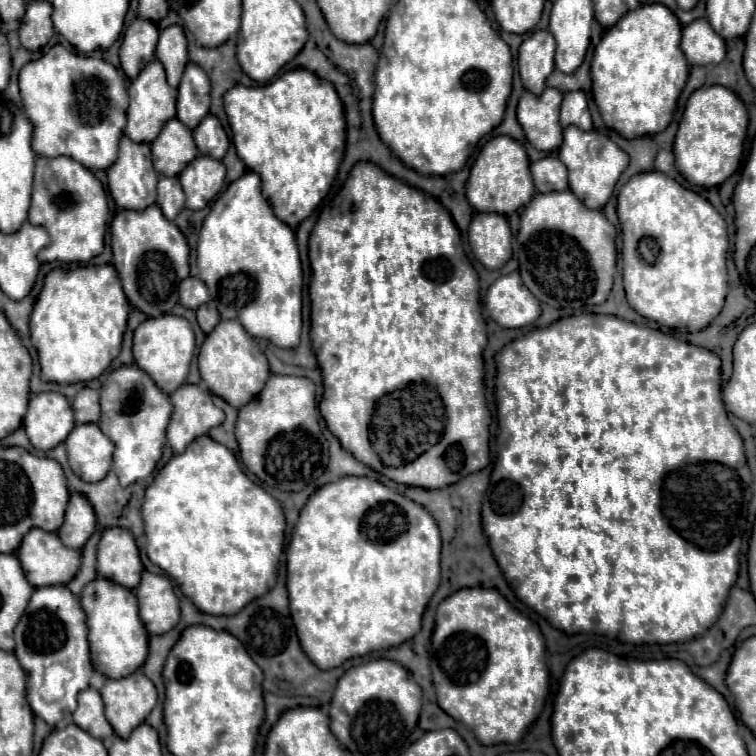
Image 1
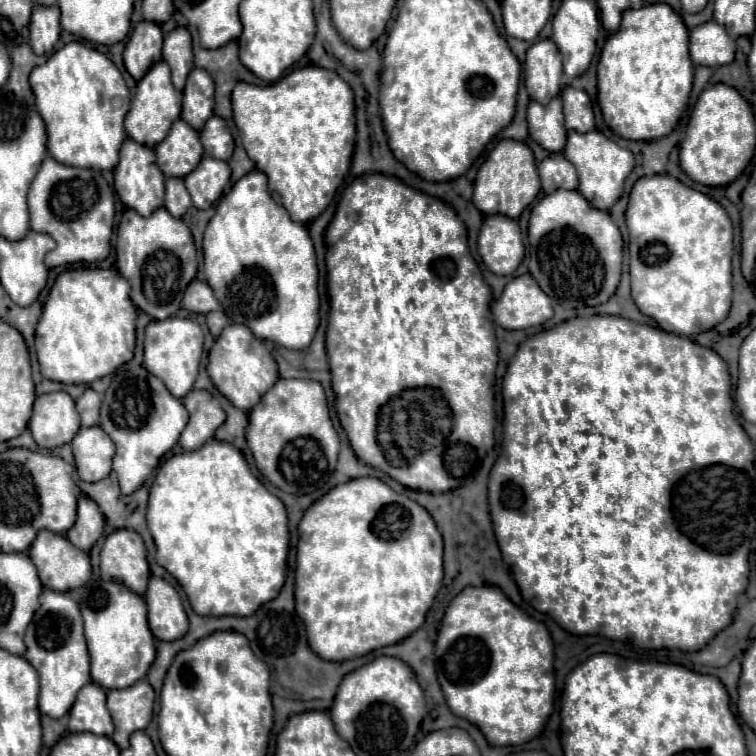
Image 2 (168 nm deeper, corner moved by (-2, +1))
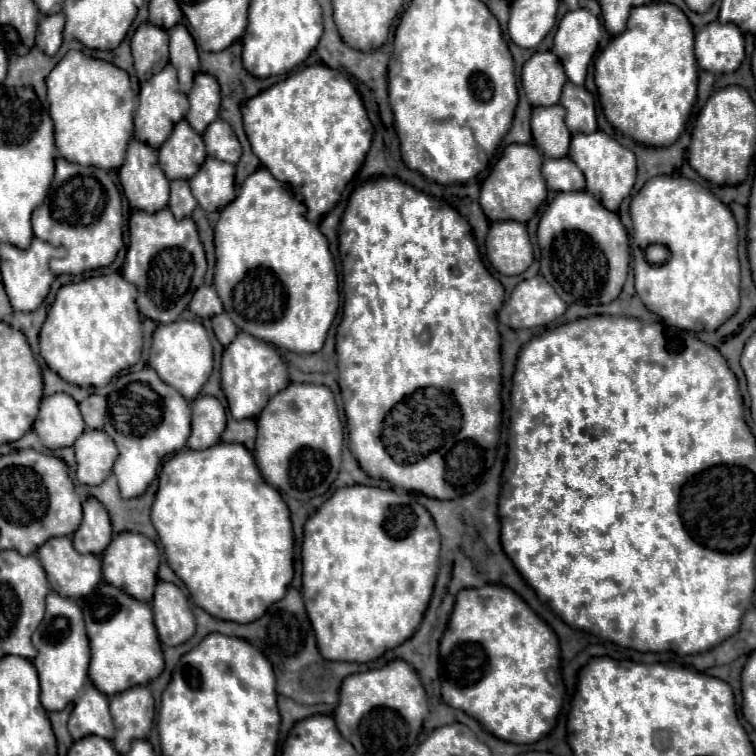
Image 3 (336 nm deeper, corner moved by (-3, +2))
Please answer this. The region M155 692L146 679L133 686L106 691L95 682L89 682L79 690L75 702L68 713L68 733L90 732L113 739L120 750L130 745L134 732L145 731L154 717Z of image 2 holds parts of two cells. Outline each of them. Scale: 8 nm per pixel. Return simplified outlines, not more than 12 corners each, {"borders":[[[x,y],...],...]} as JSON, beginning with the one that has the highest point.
{"borders":[[[146,679],[106,691],[120,750],[154,717],[155,692]],[[89,682],[68,713],[68,733],[112,738],[106,690]]]}

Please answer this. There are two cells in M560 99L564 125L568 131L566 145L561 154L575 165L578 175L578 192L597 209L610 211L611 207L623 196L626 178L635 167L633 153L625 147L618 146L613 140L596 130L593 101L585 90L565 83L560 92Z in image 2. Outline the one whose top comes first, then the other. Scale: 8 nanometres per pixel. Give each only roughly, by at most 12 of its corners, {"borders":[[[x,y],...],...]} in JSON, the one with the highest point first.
{"borders":[[[565,83],[560,99],[567,131],[596,129],[593,101]],[[596,129],[570,130],[561,154],[578,192],[610,211],[635,167]]]}

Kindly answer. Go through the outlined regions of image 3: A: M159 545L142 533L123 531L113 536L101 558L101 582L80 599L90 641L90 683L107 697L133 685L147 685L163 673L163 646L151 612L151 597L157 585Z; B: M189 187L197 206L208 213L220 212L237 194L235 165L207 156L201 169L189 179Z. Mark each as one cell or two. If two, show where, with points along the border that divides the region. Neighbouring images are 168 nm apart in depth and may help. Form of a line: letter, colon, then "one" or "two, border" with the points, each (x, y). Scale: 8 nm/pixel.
A: two, border (102, 579), (139, 600), (148, 602)
B: one

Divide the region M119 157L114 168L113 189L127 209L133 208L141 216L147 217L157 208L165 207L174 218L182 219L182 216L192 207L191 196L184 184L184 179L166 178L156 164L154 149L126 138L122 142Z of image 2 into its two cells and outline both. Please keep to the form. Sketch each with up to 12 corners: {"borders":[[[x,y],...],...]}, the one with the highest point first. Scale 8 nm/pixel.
{"borders":[[[126,138],[113,189],[141,216],[164,207],[156,152]],[[179,177],[166,178],[164,207],[174,218],[192,207]]]}

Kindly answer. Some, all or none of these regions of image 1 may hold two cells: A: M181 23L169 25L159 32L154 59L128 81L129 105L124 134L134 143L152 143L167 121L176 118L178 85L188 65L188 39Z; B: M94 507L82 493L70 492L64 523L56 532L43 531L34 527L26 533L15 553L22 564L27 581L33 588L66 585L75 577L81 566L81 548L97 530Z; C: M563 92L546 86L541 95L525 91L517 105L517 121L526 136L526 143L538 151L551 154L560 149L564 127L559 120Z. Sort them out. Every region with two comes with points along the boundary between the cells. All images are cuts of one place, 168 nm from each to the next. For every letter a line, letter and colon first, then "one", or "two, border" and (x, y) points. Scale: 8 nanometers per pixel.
A: two, border (154, 58), (162, 65), (165, 79), (177, 88)
B: two, border (56, 532), (63, 543), (72, 549), (79, 550)
C: one

